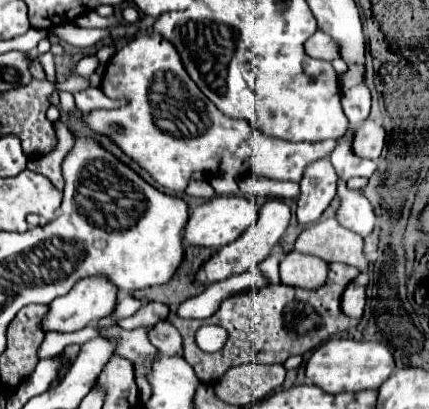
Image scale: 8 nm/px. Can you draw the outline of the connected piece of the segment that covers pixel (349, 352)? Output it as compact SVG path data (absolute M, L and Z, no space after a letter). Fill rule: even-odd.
M328 339L322 343L306 365L306 377L310 383L318 385L326 393L342 391L364 391L378 389L394 371L394 357L382 343L372 341L354 341L354 339Z

